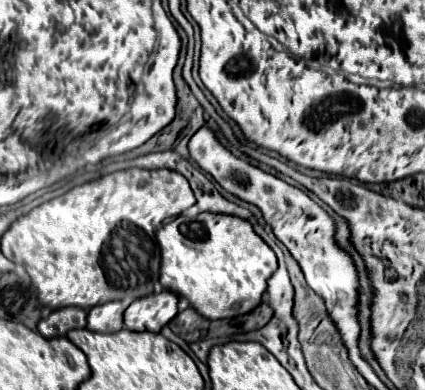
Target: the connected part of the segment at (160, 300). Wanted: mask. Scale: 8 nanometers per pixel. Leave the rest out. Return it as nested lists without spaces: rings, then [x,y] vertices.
[[[164,290],[134,300],[124,312],[124,326],[134,332],[160,332],[178,314],[178,296]]]

